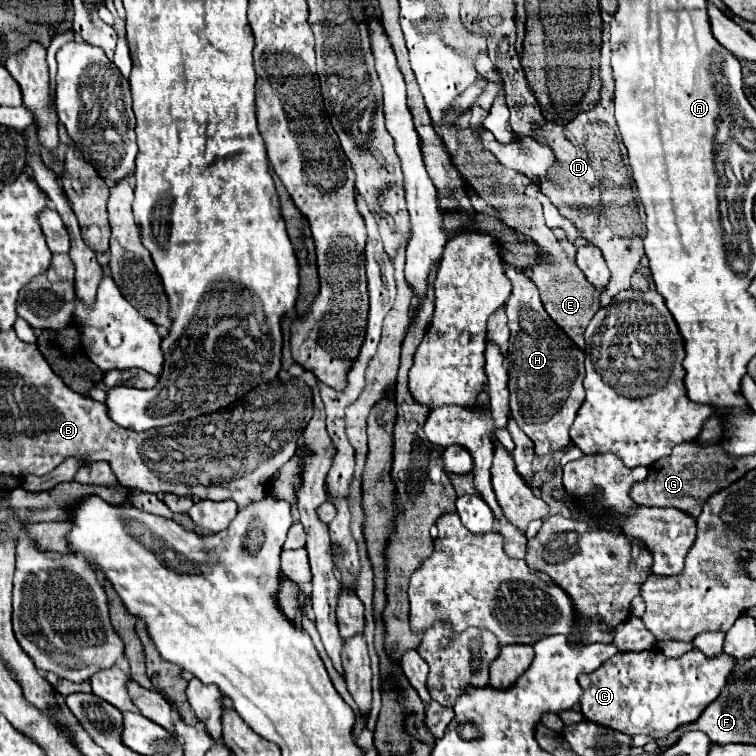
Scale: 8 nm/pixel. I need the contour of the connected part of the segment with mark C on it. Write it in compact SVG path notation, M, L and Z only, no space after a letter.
M659 649L641 653L617 653L603 667L579 677L583 695L579 699L581 713L587 721L625 735L649 735L665 739L679 725L699 719L703 709L721 693L735 659L725 653L715 657L703 655L699 649L669 659Z

